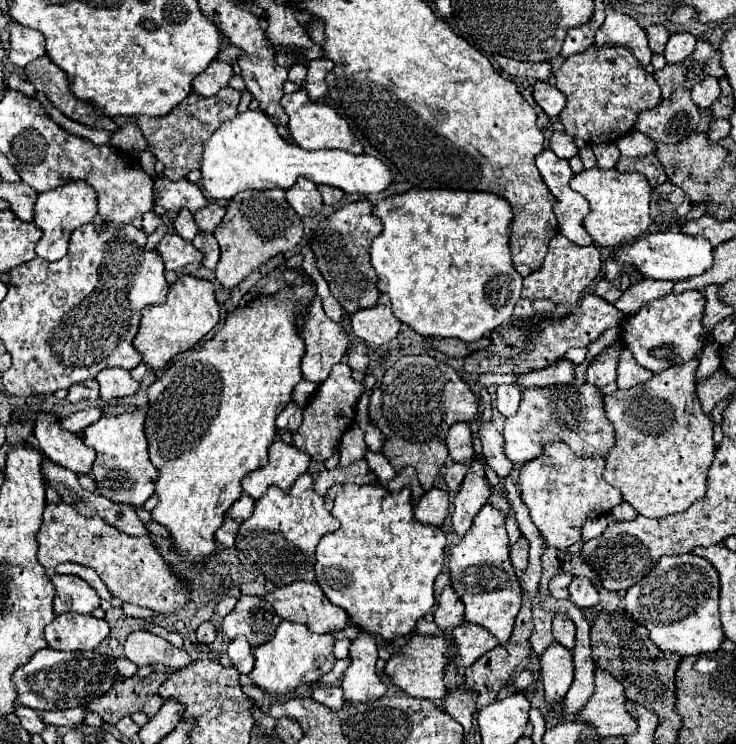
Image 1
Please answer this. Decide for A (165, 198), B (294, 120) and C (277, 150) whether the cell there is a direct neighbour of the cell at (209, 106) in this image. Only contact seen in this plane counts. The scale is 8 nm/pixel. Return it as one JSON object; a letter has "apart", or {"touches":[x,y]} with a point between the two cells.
{"A":{"touches":[172,179]},"B":"apart","C":{"touches":[211,136]}}

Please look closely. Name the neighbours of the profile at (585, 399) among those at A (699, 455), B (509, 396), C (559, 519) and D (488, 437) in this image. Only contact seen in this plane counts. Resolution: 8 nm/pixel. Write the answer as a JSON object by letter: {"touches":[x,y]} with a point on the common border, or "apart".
{"A":{"touches":[611,425]},"B":{"touches":[518,405]},"C":{"touches":[569,447]},"D":{"touches":[504,449]}}

